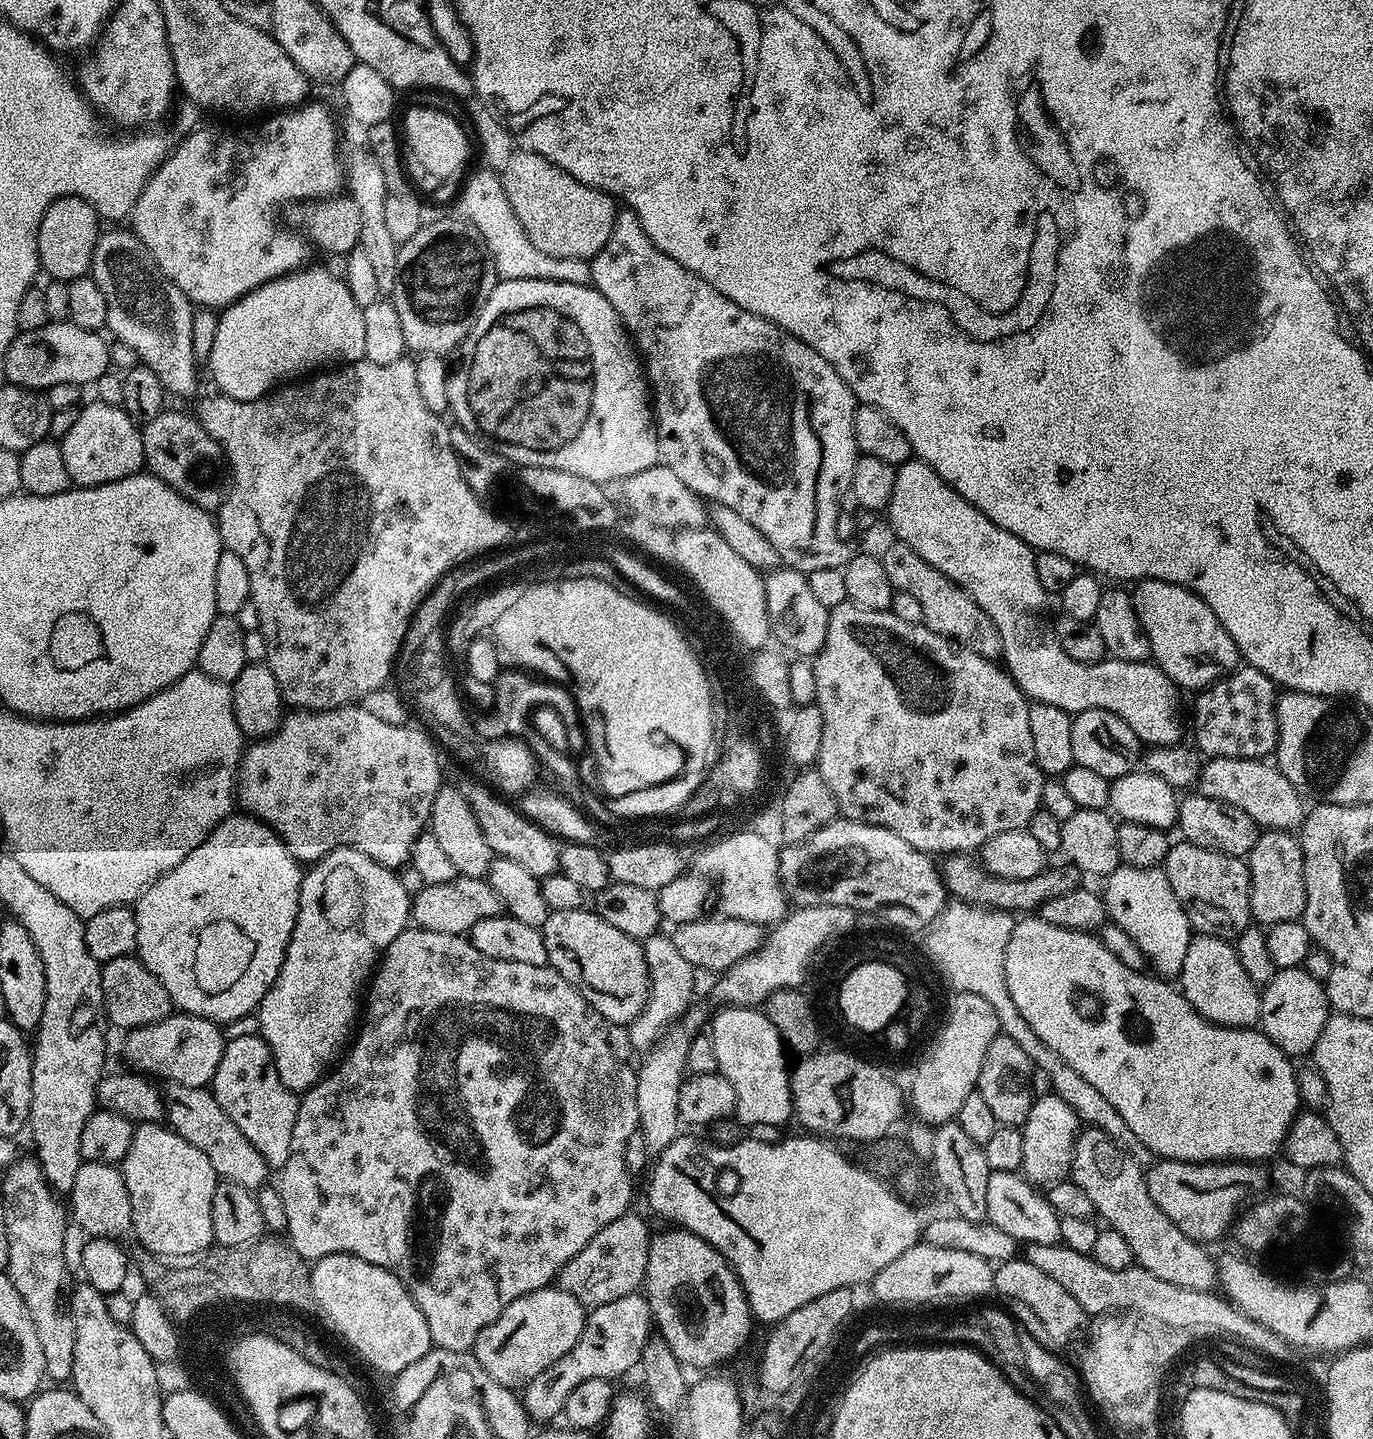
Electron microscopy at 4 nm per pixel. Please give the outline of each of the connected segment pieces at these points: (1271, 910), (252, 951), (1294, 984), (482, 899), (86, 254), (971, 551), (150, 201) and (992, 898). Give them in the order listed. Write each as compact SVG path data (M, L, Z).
M1264 830L1246 857L1250 874L1250 906L1257 925L1271 926L1278 922L1300 920L1306 906L1304 855L1300 841L1288 830Z
M233 814L222 821L214 831L207 836L174 870L162 874L141 894L134 905L136 921L138 922L138 942L136 952L138 958L166 986L166 994L171 998L173 1005L181 1012L190 1016L201 1016L207 1020L227 1022L237 1020L243 1016L251 1016L259 1009L262 998L274 986L278 978L278 970L282 970L282 962L286 958L286 946L290 942L290 934L294 930L294 922L298 914L298 898L300 897L300 882L302 879L302 864L290 854L290 850L280 840L280 836L268 824L263 824L255 816L247 814Z
M1281 968L1276 971L1269 984L1263 985L1260 993L1259 1027L1265 1036L1274 1042L1289 1058L1307 1057L1312 1047L1318 1042L1318 1034L1326 1026L1330 1015L1330 1005L1325 985L1310 978L1306 970Z
M457 875L456 879L441 884L429 884L421 887L421 892L411 897L410 916L415 927L425 928L438 934L471 933L482 918L494 918L504 912L504 903L494 894L487 879L479 880L469 876Z
M63 196L58 198L42 214L42 222L38 226L38 242L34 246L34 251L40 259L40 268L49 272L52 280L63 280L65 282L76 280L79 276L89 275L96 243L102 231L100 216L97 205L86 202L77 196Z
M915 458L899 465L894 478L894 494L890 498L886 509L886 517L892 523L896 531L895 539L901 544L910 546L914 554L926 558L930 566L942 570L994 622L994 626L1000 631L1002 642L1002 660L1006 665L1006 671L1020 691L1029 701L1058 706L1069 714L1104 708L1110 714L1122 718L1130 730L1140 739L1141 745L1148 748L1165 748L1181 743L1185 739L1186 712L1180 709L1181 689L1170 679L1161 668L1152 662L1125 662L1125 660L1113 660L1105 658L1098 664L1083 664L1074 662L1056 637L1056 625L1053 617L1048 617L1048 600L1050 594L1042 586L1038 578L1038 566L1036 565L1036 552L1029 544L1022 542L1010 530L1002 530L982 510L978 510L962 494L958 494L929 464Z
M303 102L296 107L287 110L277 111L269 115L269 120L264 120L261 124L252 124L249 128L223 128L220 124L208 124L197 126L183 137L180 145L171 149L170 155L156 168L156 173L148 180L148 185L142 190L136 204L131 205L132 212L131 227L136 233L136 237L144 244L144 249L154 258L154 262L186 294L186 298L191 300L193 305L200 308L211 308L213 310L223 310L229 304L240 300L248 292L254 291L258 286L266 282L276 280L279 276L285 276L287 272L295 272L307 265L308 248L310 244L299 231L291 232L288 228L280 225L280 220L276 217L276 208L283 204L288 204L291 200L300 200L299 202L315 202L325 199L329 196L335 196L341 191L342 185L346 180L346 172L342 167L342 152L336 149L336 120L332 117L332 112L324 104L310 104Z
M953 854L943 863L942 875L949 897L958 899L963 904L977 904L979 908L997 908L1013 914L1035 913L1046 902L1050 902L1050 898L1062 898L1062 894L1070 894L1082 884L1082 873L1067 862L1060 862L1057 868L1045 867L1043 872L1034 874L1034 878L1025 880L998 878L985 870L979 859L968 854Z

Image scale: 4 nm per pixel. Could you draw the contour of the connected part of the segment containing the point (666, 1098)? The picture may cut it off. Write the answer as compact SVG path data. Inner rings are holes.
M689 1007L679 1021L664 1033L664 1037L643 1053L641 1060L644 1061L636 1072L634 1116L638 1121L638 1131L646 1138L646 1146L652 1154L666 1150L666 1146L670 1146L670 1142L676 1140L682 1128L680 1088L686 1079L686 1050L690 1050L694 1033L703 1029L706 1024L703 1010L696 1007Z

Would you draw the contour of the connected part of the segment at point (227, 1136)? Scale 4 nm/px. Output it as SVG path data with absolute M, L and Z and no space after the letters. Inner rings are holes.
M171 1082L165 1083L162 1088L164 1094L164 1114L167 1127L177 1132L190 1146L198 1146L206 1158L210 1158L210 1166L214 1166L220 1180L238 1182L238 1186L246 1186L259 1190L269 1183L270 1169L266 1158L250 1142L246 1142L246 1134L226 1118L222 1106L212 1097L207 1087L195 1088L182 1086Z

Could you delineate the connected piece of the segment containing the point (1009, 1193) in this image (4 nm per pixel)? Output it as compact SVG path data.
M989 1172L986 1182L987 1223L1006 1230L1010 1238L1030 1244L1060 1243L1061 1216L1052 1209L1047 1195L1039 1187L1033 1186L1023 1175L1015 1172Z

